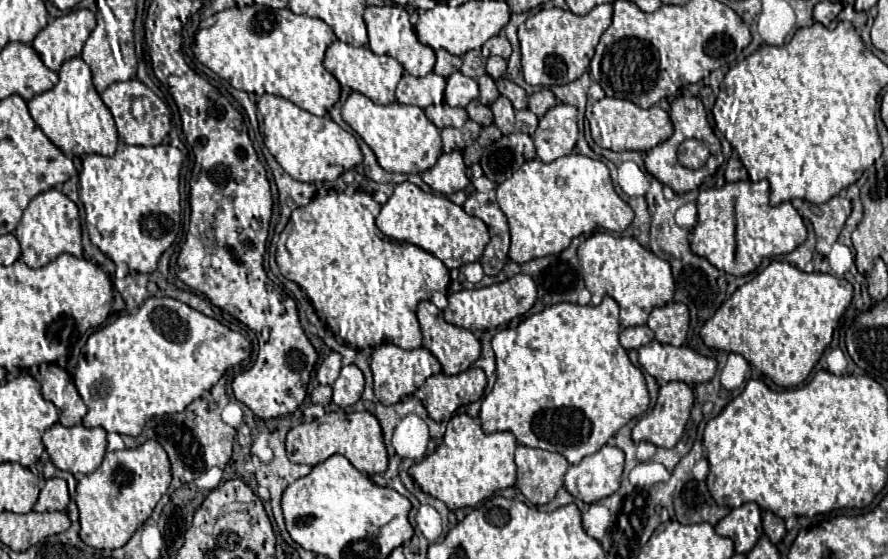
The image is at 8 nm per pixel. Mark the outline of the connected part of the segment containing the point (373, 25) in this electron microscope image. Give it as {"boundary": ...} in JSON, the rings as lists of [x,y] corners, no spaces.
{"boundary":[[[368,6],[364,10],[364,22],[368,28],[368,46],[374,54],[388,54],[396,58],[404,70],[412,76],[426,76],[434,68],[434,50],[420,44],[414,26],[408,20],[408,12],[400,6]]]}

